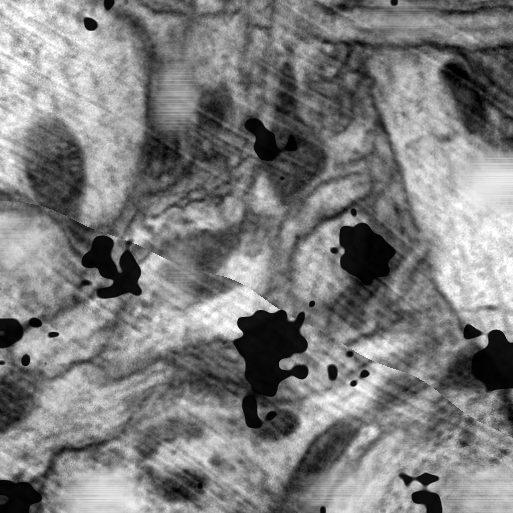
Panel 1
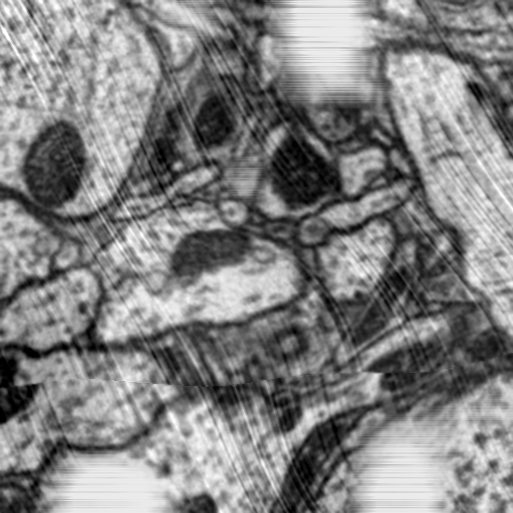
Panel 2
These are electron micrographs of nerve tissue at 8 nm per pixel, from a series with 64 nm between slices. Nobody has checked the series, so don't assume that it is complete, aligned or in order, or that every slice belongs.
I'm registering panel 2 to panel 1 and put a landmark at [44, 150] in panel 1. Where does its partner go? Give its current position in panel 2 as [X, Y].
[48, 156]

